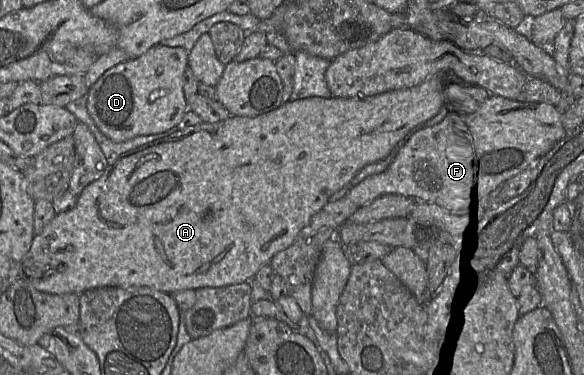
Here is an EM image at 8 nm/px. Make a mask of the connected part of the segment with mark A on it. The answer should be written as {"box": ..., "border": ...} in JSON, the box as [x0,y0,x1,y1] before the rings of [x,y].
{"box":[20,76,449,295],"border":[[[433,76],[428,78],[423,83],[405,89],[392,90],[384,93],[380,93],[374,96],[365,98],[342,98],[331,96],[329,98],[313,96],[302,99],[297,99],[294,101],[283,102],[278,108],[271,110],[269,112],[248,117],[248,116],[230,116],[229,118],[214,122],[214,123],[202,123],[189,126],[183,129],[160,138],[158,140],[152,141],[150,143],[141,145],[134,148],[124,154],[122,154],[114,164],[107,167],[104,174],[97,180],[86,186],[80,195],[77,197],[75,206],[63,213],[56,214],[52,220],[43,228],[41,233],[34,236],[32,240],[31,247],[28,253],[25,255],[22,262],[22,276],[20,278],[25,279],[29,284],[31,284],[36,290],[48,294],[62,295],[62,294],[77,294],[80,295],[85,291],[103,288],[103,287],[118,287],[118,288],[132,288],[132,287],[149,287],[151,289],[167,293],[174,294],[176,292],[181,292],[184,290],[197,290],[200,288],[215,288],[215,287],[225,287],[235,284],[240,284],[244,282],[250,282],[255,279],[254,276],[257,271],[264,265],[270,264],[271,259],[278,252],[288,248],[296,239],[298,233],[309,223],[311,217],[319,212],[324,205],[329,202],[330,196],[336,191],[342,189],[349,185],[351,179],[360,171],[363,167],[368,164],[385,159],[391,153],[407,140],[415,131],[420,129],[418,126],[424,124],[425,122],[431,120],[436,116],[436,109],[443,109],[446,97],[448,95],[449,84],[442,78],[438,76]]]}

